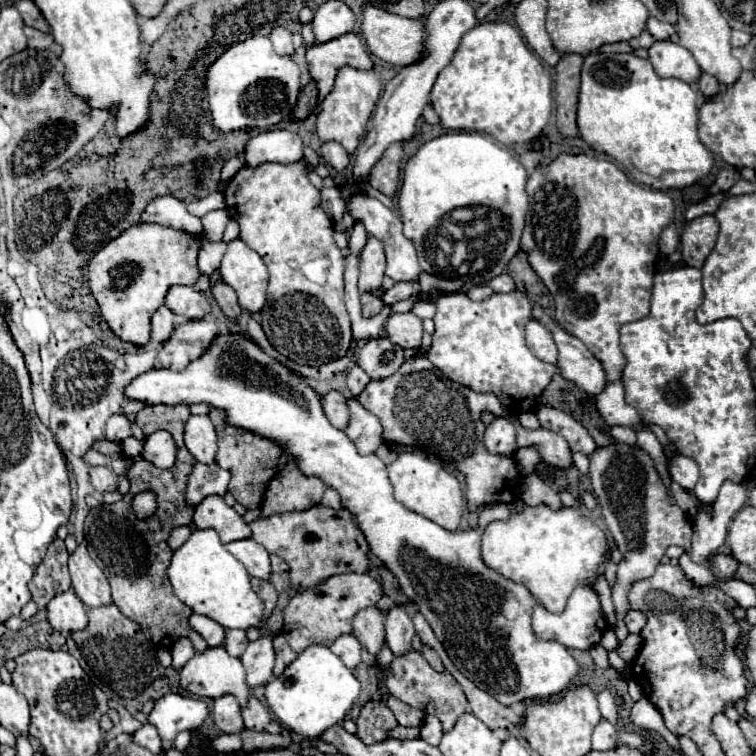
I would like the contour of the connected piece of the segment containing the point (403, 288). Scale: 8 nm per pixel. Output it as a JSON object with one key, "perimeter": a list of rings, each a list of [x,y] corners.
{"perimeter":[[[413,281],[413,283],[395,283],[389,291],[383,293],[383,301],[387,305],[393,305],[393,303],[397,303],[401,299],[409,299],[409,297],[419,295],[419,293],[421,293],[421,287],[419,287],[417,281]]]}

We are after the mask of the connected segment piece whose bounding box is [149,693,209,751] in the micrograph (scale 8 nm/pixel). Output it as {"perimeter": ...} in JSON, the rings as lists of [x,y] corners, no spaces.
{"perimeter":[[[169,693],[155,701],[149,715],[149,723],[157,727],[163,741],[163,751],[173,747],[175,735],[183,729],[197,729],[209,715],[207,703],[201,697],[189,697],[179,693]]]}

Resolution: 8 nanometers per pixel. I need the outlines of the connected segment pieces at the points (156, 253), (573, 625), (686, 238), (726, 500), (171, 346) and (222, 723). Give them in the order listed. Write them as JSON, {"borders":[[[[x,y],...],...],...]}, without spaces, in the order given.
{"borders":[[[[137,223],[105,245],[89,261],[89,287],[109,329],[127,343],[147,345],[151,315],[163,305],[171,285],[195,285],[199,237],[161,225]]],[[[577,587],[569,601],[567,607],[561,615],[549,613],[543,605],[537,605],[533,611],[533,631],[539,639],[553,639],[565,647],[571,649],[579,649],[579,651],[587,651],[591,647],[595,647],[603,635],[603,629],[607,629],[607,621],[603,623],[603,613],[601,613],[601,605],[597,599],[597,593],[591,587]]],[[[701,215],[685,225],[681,235],[683,261],[691,267],[703,267],[707,255],[715,247],[719,225],[715,215]]],[[[725,481],[709,511],[699,511],[695,517],[695,533],[691,545],[691,559],[707,563],[707,559],[725,543],[727,525],[731,517],[747,505],[747,489],[739,483]]],[[[211,317],[179,323],[163,349],[157,353],[157,367],[181,371],[189,361],[197,359],[217,335],[219,329]]],[[[223,695],[223,697],[215,699],[213,717],[215,717],[215,725],[223,733],[241,733],[243,731],[241,705],[233,695]]]]}

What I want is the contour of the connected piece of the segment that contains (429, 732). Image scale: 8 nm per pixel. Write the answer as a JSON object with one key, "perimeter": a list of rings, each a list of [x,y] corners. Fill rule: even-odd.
{"perimeter":[[[425,717],[421,725],[421,739],[425,739],[431,745],[439,745],[441,741],[441,723],[437,717]]]}

